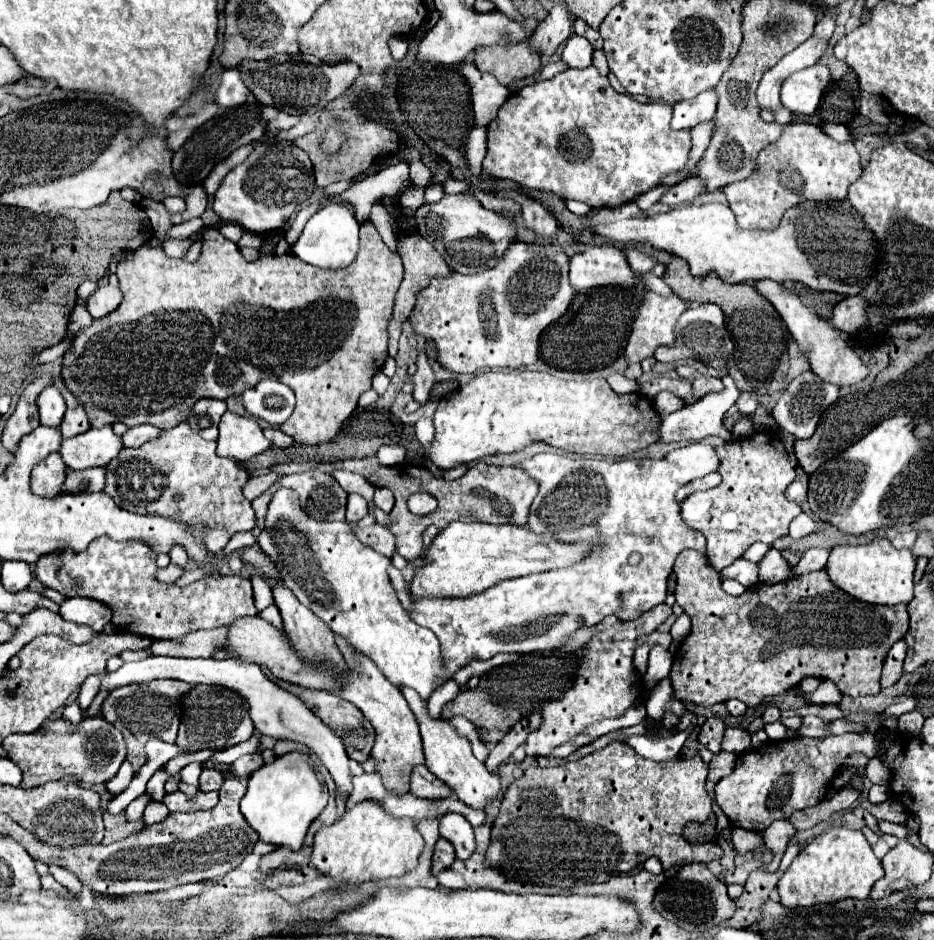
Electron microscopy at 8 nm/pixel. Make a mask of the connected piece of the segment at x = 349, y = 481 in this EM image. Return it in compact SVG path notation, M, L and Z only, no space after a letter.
M335 470L333 472L335 480L339 482L339 486L345 490L345 492L357 492L361 494L369 504L373 502L373 492L375 492L375 486L371 482L367 482L361 474L357 472L347 472L347 470Z

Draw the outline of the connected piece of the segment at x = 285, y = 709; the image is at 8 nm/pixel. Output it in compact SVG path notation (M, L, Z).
M151 656L139 662L125 662L119 670L115 672L107 672L101 678L101 686L99 690L115 690L121 686L129 686L129 684L141 684L141 682L151 682L155 678L175 678L175 680L183 680L189 684L209 684L209 686L225 686L225 688L233 688L235 692L239 692L247 702L249 702L249 714L251 720L255 724L255 730L259 734L271 736L275 740L293 740L293 742L301 742L305 744L321 762L323 766L331 772L337 788L345 794L345 798L349 796L349 788L351 788L351 772L349 772L349 758L345 752L345 746L341 744L341 740L329 730L329 726L321 724L321 720L317 720L317 716L313 716L313 712L309 712L309 708L305 708L305 704L301 704L301 700L297 700L297 696L281 690L277 684L273 684L257 664L251 662L243 662L243 660L215 660L215 658L167 658L167 656Z

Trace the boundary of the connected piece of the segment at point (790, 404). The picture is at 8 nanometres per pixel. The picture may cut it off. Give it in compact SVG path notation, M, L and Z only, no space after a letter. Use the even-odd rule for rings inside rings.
M811 370L799 374L795 380L791 380L791 384L787 386L787 390L781 394L779 402L773 408L773 418L775 422L789 434L793 434L795 438L809 438L815 432L815 426L823 414L823 410L827 406L831 406L837 400L837 386L835 384L827 384L821 378L817 378Z

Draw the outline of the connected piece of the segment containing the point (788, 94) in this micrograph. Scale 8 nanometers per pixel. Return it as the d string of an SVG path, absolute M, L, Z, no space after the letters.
M823 64L793 72L781 82L781 102L793 114L811 116L817 110L821 94L829 82L829 68Z

